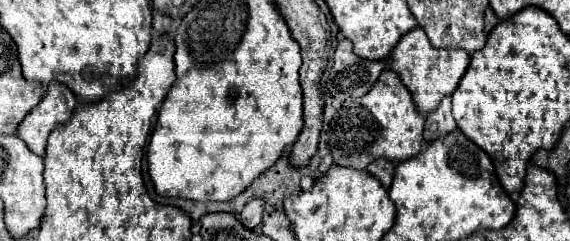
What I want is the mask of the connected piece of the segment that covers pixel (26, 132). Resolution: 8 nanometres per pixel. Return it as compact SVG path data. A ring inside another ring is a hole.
M52 82L46 90L46 96L40 100L38 106L34 106L28 116L18 126L18 136L26 142L26 146L38 154L44 156L46 140L54 128L60 124L66 124L74 110L76 110L76 96L68 86Z

